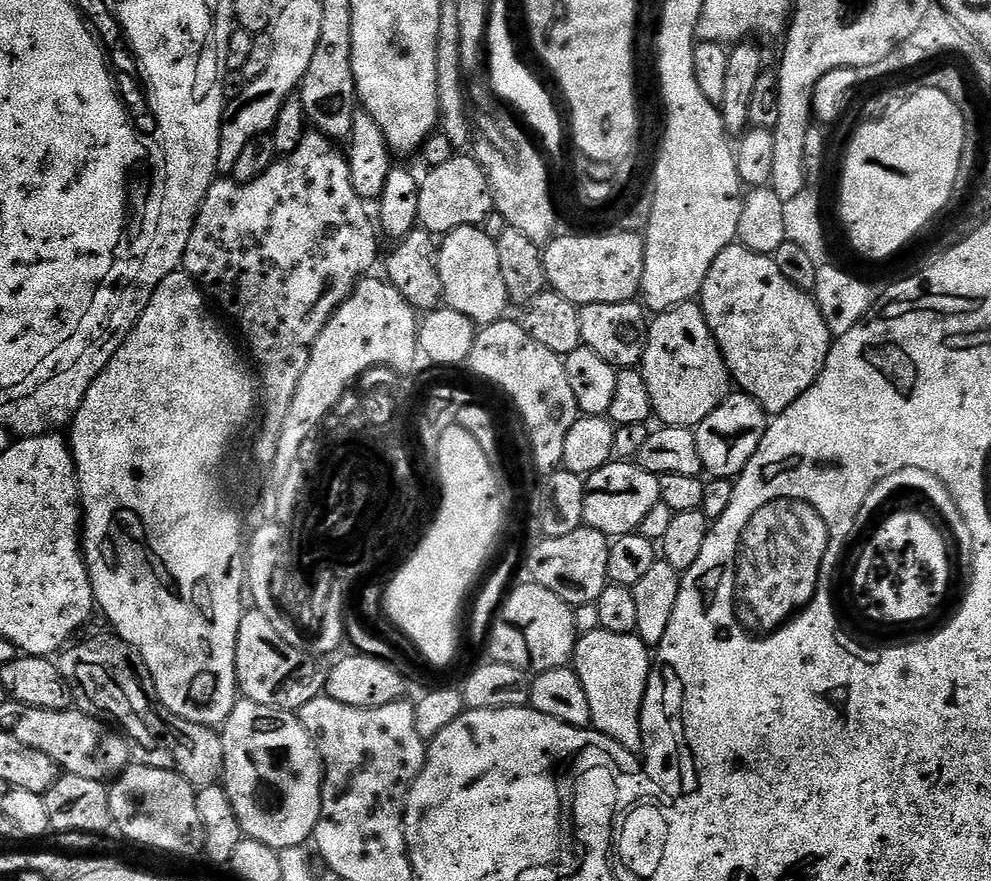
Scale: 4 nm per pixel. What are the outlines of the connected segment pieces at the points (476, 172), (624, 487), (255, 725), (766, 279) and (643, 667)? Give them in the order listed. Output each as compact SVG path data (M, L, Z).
M454 154L448 162L429 167L420 180L418 224L433 237L443 238L459 228L475 228L494 211L490 182L472 154Z
M613 462L594 470L584 480L582 498L583 527L598 530L602 535L615 538L639 532L642 518L660 502L660 477L642 470L634 462Z
M237 699L230 718L222 726L224 737L224 774L222 787L238 814L245 837L257 840L277 850L298 848L313 839L320 817L320 791L324 789L324 765L315 740L302 726L294 712L274 710L270 706L258 706L258 702Z
M734 242L710 266L706 282L698 297L704 309L704 317L716 339L716 345L724 355L728 375L741 393L751 396L764 407L769 417L775 418L784 412L818 378L822 366L832 349L834 339L827 328L826 320L809 293L802 291L790 278L782 275L772 256L751 252L743 244Z
M599 627L577 639L576 648L572 651L572 660L574 671L582 682L582 690L586 690L586 698L590 701L591 727L606 738L618 742L618 746L622 746L627 752L639 753L644 746L640 715L644 705L644 695L648 689L648 676L652 673L654 663L649 645L642 643L640 637L635 634L614 634Z

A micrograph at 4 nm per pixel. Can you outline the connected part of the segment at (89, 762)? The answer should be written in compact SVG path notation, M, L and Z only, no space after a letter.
M75 707L62 710L24 708L16 720L16 725L11 725L10 731L18 738L18 742L22 742L22 746L42 750L42 754L54 758L56 765L67 775L111 781L130 763L128 744L120 737L119 732L95 716L84 710L76 711Z

